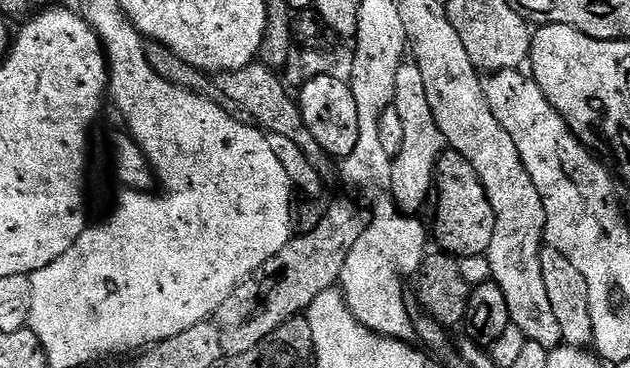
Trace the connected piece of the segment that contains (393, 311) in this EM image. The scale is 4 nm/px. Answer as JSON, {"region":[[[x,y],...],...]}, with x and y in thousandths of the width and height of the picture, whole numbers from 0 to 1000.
{"region":[[[573,636],[565,663],[552,682],[549,715],[540,745],[541,799],[571,880],[581,883],[589,899],[600,902],[603,910],[617,913],[621,921],[652,929],[659,913],[656,880],[648,867],[641,832],[640,796],[644,780],[635,764],[640,726],[635,726],[632,698],[619,666],[603,671],[600,682],[594,682],[594,693],[581,688],[587,649],[590,649],[587,639]]]}

